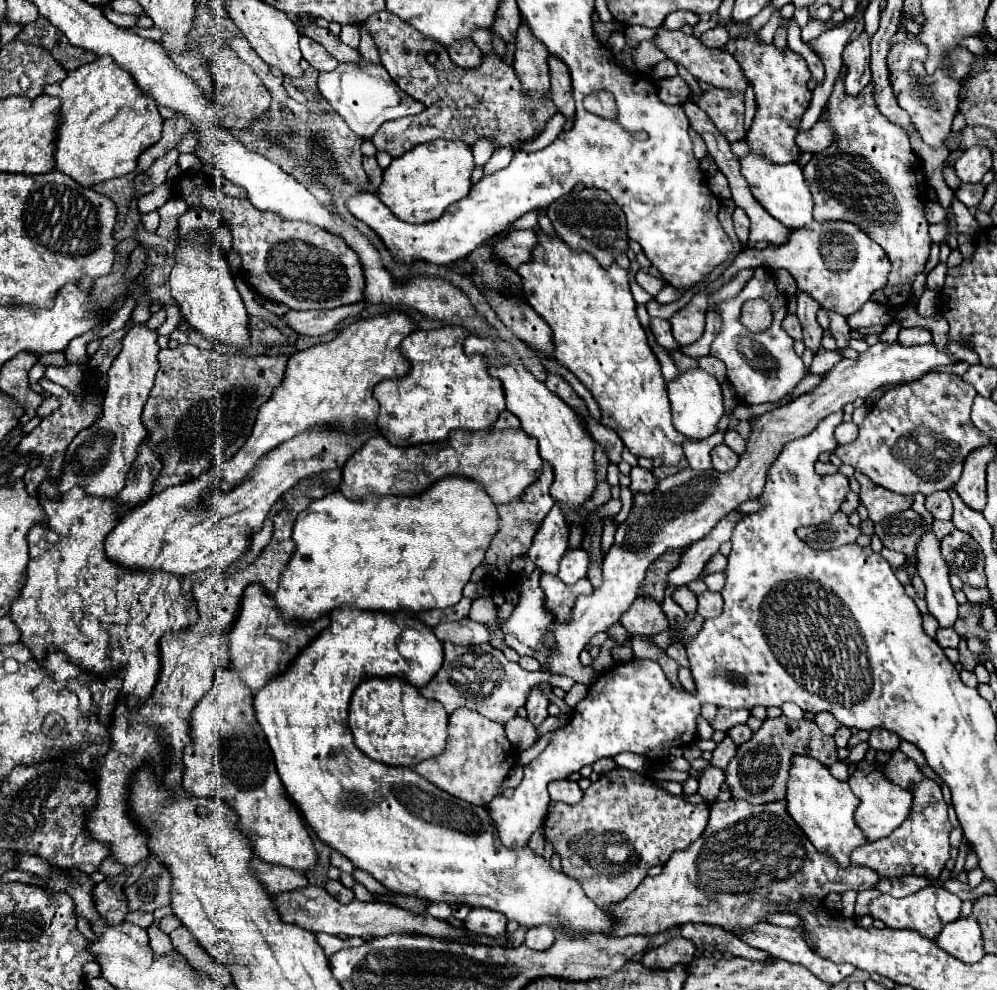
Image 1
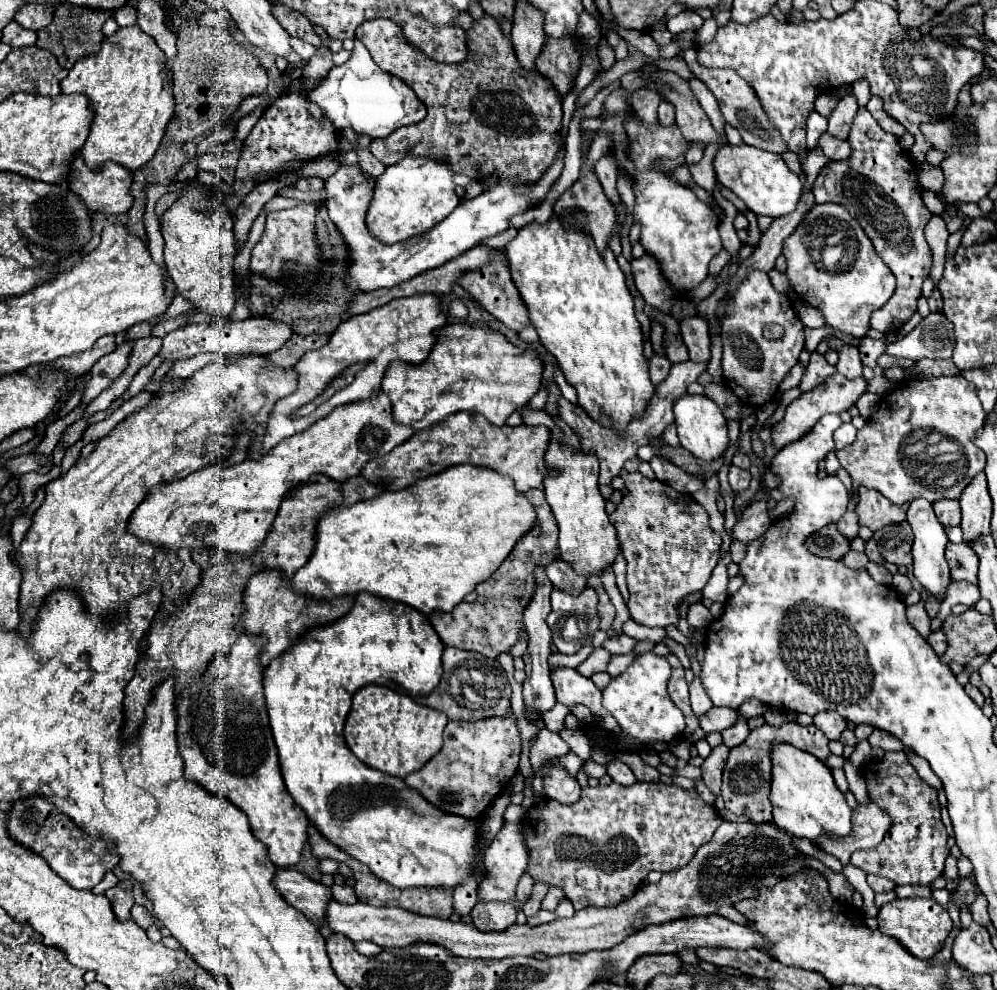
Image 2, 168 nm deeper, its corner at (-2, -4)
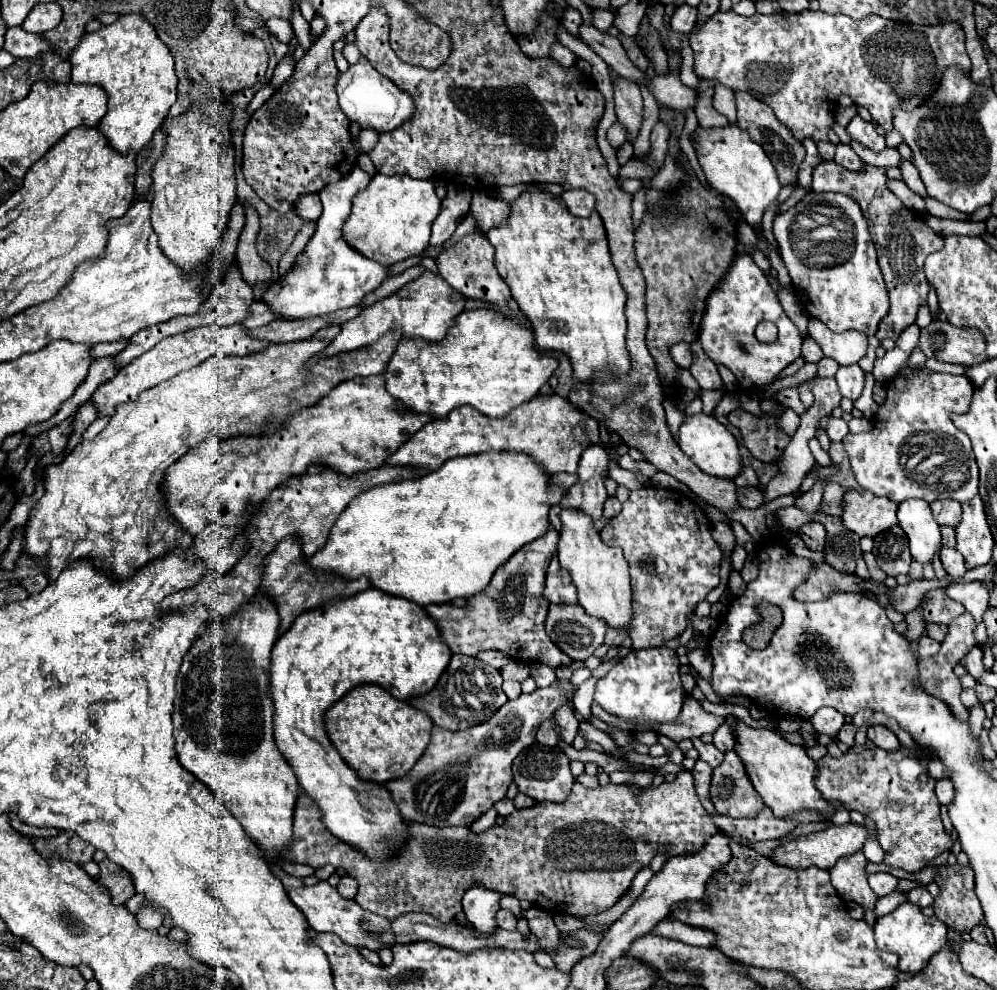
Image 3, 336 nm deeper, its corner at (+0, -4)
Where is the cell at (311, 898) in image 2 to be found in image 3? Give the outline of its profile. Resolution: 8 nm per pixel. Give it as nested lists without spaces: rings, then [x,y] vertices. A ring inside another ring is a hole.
[[[317,882],[315,886],[301,886],[287,892],[291,902],[305,914],[309,926],[317,932],[333,932],[343,942],[351,946],[367,946],[369,950],[377,950],[381,946],[393,946],[393,938],[389,936],[391,930],[387,930],[387,918],[369,914],[363,910],[355,900],[345,900],[339,896],[337,888],[329,886],[329,882]]]

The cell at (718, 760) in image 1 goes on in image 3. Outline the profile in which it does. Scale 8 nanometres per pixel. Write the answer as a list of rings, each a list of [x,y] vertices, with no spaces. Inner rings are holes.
[[[697,760],[697,764],[695,764],[695,768],[691,770],[691,774],[693,774],[693,778],[695,778],[695,788],[697,788],[697,794],[699,794],[701,802],[703,802],[703,806],[705,806],[705,810],[707,810],[709,814],[717,814],[717,816],[721,816],[721,814],[717,812],[717,808],[713,806],[711,796],[709,796],[709,784],[711,784],[713,768],[711,768],[707,762]]]

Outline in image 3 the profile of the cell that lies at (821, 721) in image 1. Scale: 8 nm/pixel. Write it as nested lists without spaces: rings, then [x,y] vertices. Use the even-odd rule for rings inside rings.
[[[821,708],[821,710],[817,710],[817,714],[809,722],[813,724],[815,732],[835,738],[837,732],[841,730],[845,718],[843,718],[843,714],[835,712],[835,708]]]

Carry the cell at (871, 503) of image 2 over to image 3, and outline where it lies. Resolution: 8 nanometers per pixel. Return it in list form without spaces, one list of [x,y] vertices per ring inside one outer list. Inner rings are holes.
[[[849,490],[843,498],[843,524],[859,536],[877,536],[879,532],[897,524],[897,502],[875,496],[873,492]]]

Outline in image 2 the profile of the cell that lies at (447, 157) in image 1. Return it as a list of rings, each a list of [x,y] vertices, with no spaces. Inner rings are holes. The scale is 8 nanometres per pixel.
[[[403,158],[401,162],[387,166],[375,180],[373,200],[365,216],[369,232],[385,244],[403,242],[417,234],[429,232],[429,228],[437,226],[459,206],[459,198],[453,188],[453,172],[445,162],[429,158]]]

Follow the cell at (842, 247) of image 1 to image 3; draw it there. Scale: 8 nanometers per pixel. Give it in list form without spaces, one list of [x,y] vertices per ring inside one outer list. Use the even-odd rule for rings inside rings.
[[[833,192],[809,194],[809,198],[805,196],[793,208],[773,220],[773,234],[779,246],[779,254],[789,270],[799,304],[811,318],[821,320],[833,332],[857,330],[867,336],[873,336],[877,332],[877,324],[889,310],[889,294],[883,274],[877,266],[875,244],[871,242],[867,220],[863,218],[861,208],[855,200]]]

